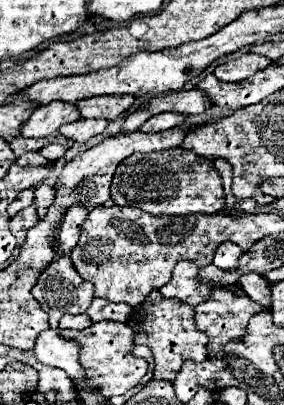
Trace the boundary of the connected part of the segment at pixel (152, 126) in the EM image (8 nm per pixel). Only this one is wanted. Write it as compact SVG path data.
M160 113L160 115L150 117L150 119L140 127L140 131L142 131L142 133L158 133L158 131L166 131L166 129L172 129L172 127L180 125L184 119L186 119L186 115Z

